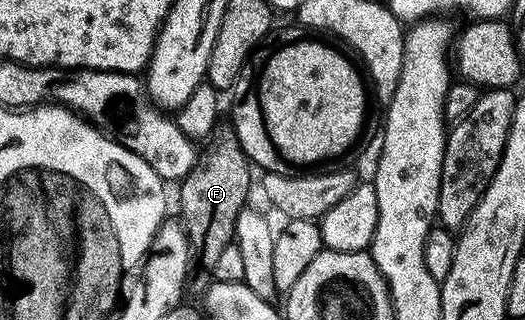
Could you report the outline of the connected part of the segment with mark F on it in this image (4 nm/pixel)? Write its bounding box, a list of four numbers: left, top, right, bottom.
[177,122,255,297]

